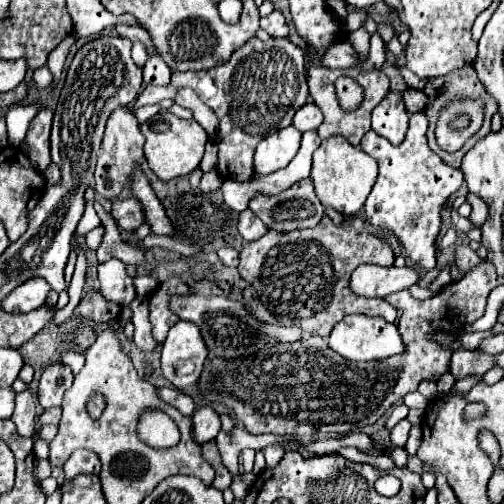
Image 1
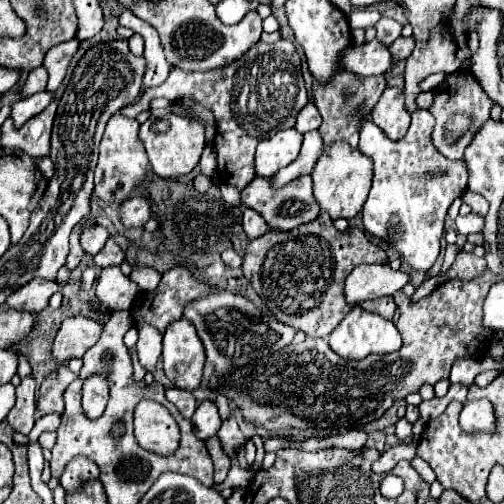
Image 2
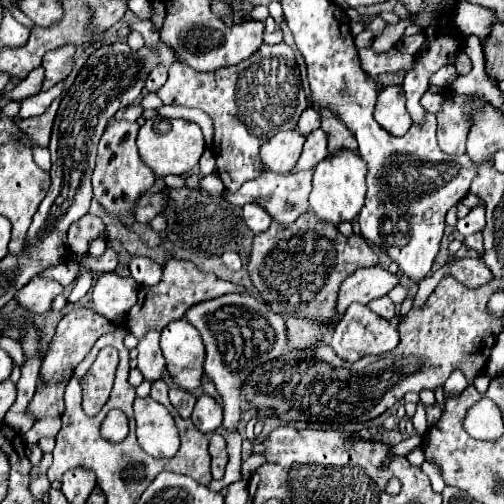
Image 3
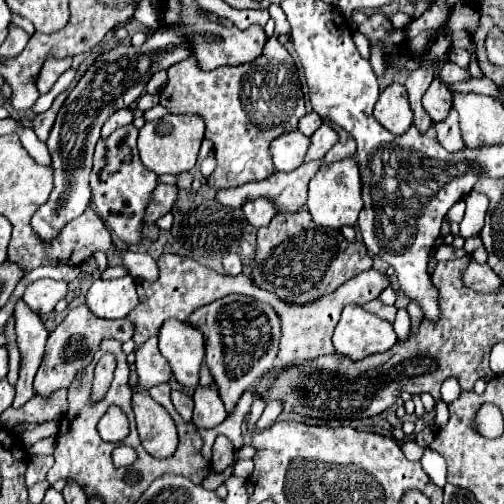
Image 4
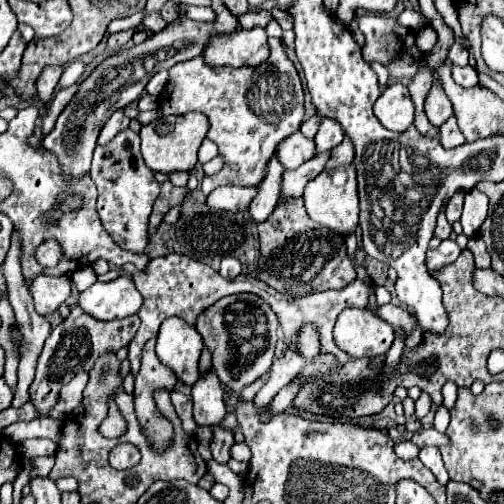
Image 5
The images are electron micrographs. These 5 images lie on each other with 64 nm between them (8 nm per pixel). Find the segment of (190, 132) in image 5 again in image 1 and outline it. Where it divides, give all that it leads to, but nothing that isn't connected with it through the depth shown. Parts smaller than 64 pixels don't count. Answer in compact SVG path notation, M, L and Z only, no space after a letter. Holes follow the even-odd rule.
M160 110L156 116L146 120L140 130L146 138L146 144L144 144L146 162L148 162L150 170L160 180L172 180L172 178L188 176L192 170L198 168L198 164L202 160L202 154L204 154L206 130L194 118L192 120L182 120L168 110Z

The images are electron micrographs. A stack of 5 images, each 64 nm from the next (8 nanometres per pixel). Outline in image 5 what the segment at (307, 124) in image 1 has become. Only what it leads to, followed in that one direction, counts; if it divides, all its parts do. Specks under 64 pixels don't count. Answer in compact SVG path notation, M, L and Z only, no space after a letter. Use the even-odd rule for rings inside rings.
M312 116L312 118L308 118L308 120L302 122L300 132L302 132L304 136L308 136L308 138L314 138L316 132L318 132L318 128L320 128L320 122L322 122L322 120L320 120L318 116Z

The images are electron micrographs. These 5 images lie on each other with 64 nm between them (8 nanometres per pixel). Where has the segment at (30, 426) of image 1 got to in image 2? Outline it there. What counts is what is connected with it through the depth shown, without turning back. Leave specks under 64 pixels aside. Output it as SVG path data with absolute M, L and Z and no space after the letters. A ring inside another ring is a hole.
M34 374L30 376L24 376L20 386L16 388L16 404L14 408L10 410L8 414L8 424L20 432L20 434L28 434L34 426L34 420L36 420L36 380L34 380Z

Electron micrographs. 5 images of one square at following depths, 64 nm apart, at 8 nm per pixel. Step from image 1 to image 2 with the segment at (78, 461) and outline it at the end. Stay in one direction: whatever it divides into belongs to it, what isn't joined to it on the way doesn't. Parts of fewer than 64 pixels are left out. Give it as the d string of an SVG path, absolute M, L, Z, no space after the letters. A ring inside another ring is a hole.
M80 456L66 466L64 474L60 476L60 484L66 492L78 492L90 478L98 478L98 466L92 460Z

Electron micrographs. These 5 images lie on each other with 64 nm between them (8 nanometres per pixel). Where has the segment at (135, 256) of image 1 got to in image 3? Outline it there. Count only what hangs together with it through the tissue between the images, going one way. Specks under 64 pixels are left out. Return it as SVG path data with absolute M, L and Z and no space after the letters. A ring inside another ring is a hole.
M106 250L100 258L92 258L92 256L84 256L80 260L80 264L84 266L84 270L90 272L112 272L118 264L118 258L114 254L114 250Z

